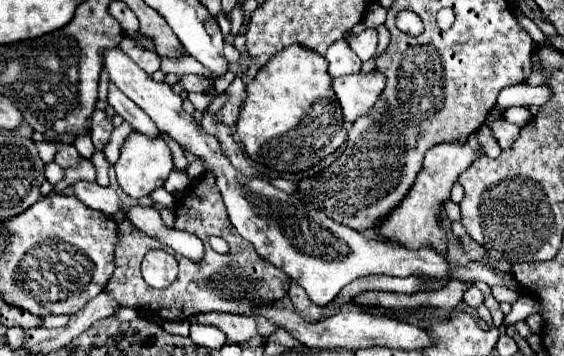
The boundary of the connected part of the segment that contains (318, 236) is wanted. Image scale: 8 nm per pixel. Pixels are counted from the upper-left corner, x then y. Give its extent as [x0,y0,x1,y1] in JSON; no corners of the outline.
[103,49,517,307]

